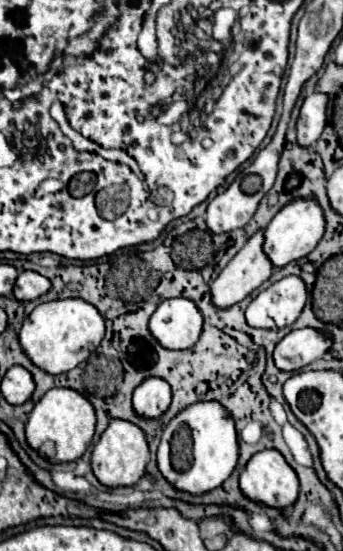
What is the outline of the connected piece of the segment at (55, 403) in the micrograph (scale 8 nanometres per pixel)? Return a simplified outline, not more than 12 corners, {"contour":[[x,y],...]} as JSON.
{"contour":[[50,388],[26,438],[52,462],[72,462],[94,436],[82,392]]}

